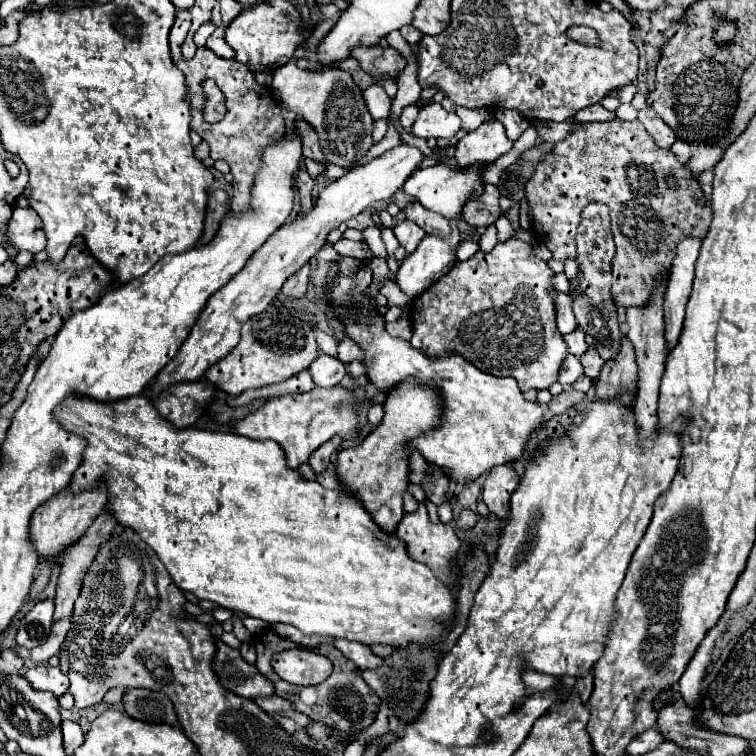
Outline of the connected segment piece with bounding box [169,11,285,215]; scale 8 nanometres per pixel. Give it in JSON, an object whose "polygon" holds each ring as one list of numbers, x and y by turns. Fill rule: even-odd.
{"polygon":[[179,11,177,19,171,27,169,33,169,45,171,45,171,57,173,63,185,73,187,77,187,87,191,91,191,105,199,115,193,115,193,129,205,139,211,147,211,157,213,159,223,159,229,163,231,173,233,173,233,199,231,199,231,211,235,215,245,213,251,209,251,189,255,183,255,175,263,165,263,153,271,143,277,143,283,139,285,133,285,119,281,115,281,103,273,95,271,89,261,87,249,67,243,67,235,59,219,59,213,51,207,47,197,49,193,59,185,59,181,55,181,45,187,37,187,31,191,27,191,15,187,11],[213,79,219,89,225,93,227,101,227,115,219,123,207,123,203,117,203,105,205,105,205,91,203,91,203,81]]}

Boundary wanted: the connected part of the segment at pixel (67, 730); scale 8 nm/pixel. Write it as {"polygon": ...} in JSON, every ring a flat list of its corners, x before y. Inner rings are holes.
{"polygon":[[63,721,63,723,61,723,61,729,63,729,65,753,67,753,67,755,73,755,75,749,77,749,79,745,83,745,85,735,83,735,81,727,79,727,77,723,73,723,73,721]]}

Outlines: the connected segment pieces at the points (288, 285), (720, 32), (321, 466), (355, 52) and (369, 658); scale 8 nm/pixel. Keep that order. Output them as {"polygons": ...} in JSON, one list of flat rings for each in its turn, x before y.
{"polygons":[[[307,263,303,265,297,273,293,273,285,283,283,283,283,295,289,297,289,299,299,299,307,293,307,285,309,285,309,275,311,275,311,269,313,265]],[[721,23,715,33,715,41,731,41,735,37,735,27,729,23]],[[339,436,332,437,323,447,319,447,319,451,315,451,315,455,311,455,309,465,311,465,311,469,315,471,315,475,323,473,323,471,329,467,331,455,340,449,343,441]],[[355,47,351,49,351,55,375,81,383,75,397,77,405,67,405,59,393,47]],[[337,639,335,641,335,647,339,651,343,651,343,655,347,659,351,659,353,663,357,663,357,667,361,667,363,671,365,669,377,669,381,665,381,657,377,657,371,647,363,645,363,643,357,643,357,641,349,641,349,639]]]}

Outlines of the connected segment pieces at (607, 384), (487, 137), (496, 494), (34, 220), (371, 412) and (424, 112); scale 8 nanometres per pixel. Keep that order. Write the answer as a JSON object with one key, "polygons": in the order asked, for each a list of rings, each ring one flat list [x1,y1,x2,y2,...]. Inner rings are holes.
{"polygons":[[[623,337,623,351,615,363,605,363,599,379,595,381,595,397,601,401,619,399,627,395,637,385,637,363,633,347,627,337]],[[485,121,479,129,469,131,455,145,455,161,459,167,487,165,511,151,513,141,505,135,505,127,497,121]],[[511,465,493,467,487,473,487,479,483,483,483,501,489,507,489,511,495,513,499,519,507,517,511,493,519,487,519,483,521,477,513,471]],[[15,207,7,223,7,239,17,251,39,253,45,249,47,239,43,235,41,219,31,207]],[[372,402,372,405,368,408,367,420,373,426,376,427,381,423,384,415,383,405]],[[431,101,419,111,417,121,411,127,411,135,415,137,437,137,451,139,461,129,461,119,455,113,447,113,439,103]]]}

